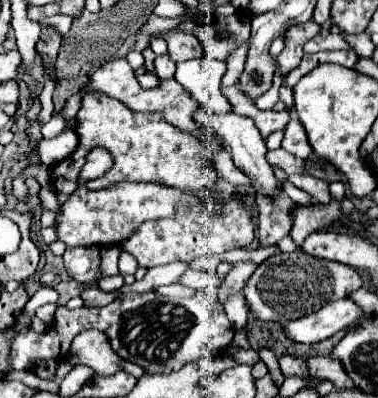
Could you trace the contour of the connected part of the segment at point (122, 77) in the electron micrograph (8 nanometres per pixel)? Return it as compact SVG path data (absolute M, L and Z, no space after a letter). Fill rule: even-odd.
M116 59L116 61L108 61L106 65L102 65L92 77L90 77L90 83L86 87L86 91L78 91L76 95L72 95L66 103L66 115L68 117L74 117L82 105L82 97L88 93L88 91L98 91L98 93L106 93L108 97L114 97L118 101L122 101L128 109L134 109L138 113L162 113L166 117L166 121L170 121L170 125L174 125L176 129L182 129L186 133L194 133L194 137L202 137L198 135L198 125L194 123L192 115L194 115L194 109L196 109L196 101L190 97L190 93L172 77L172 79L162 79L158 87L154 89L142 89L134 77L134 71L132 67L128 65L126 59Z

